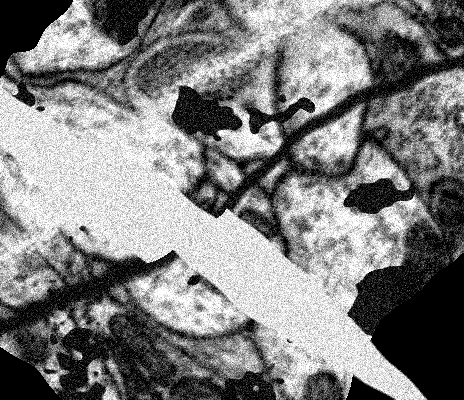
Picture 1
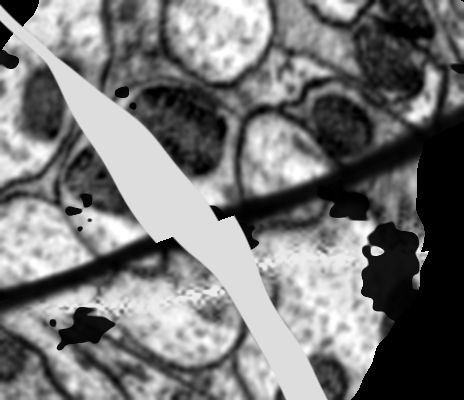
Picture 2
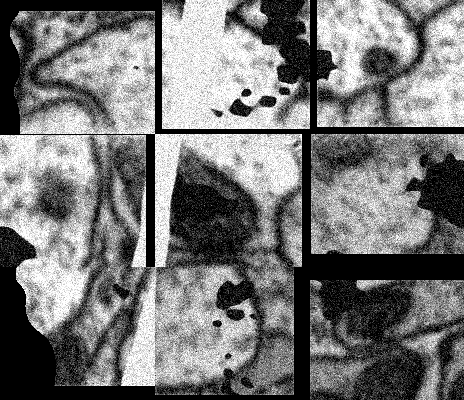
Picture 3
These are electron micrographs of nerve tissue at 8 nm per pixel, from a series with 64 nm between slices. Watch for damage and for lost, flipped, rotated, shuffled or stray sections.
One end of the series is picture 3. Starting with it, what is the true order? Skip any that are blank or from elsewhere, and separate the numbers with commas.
3, 2, 1

